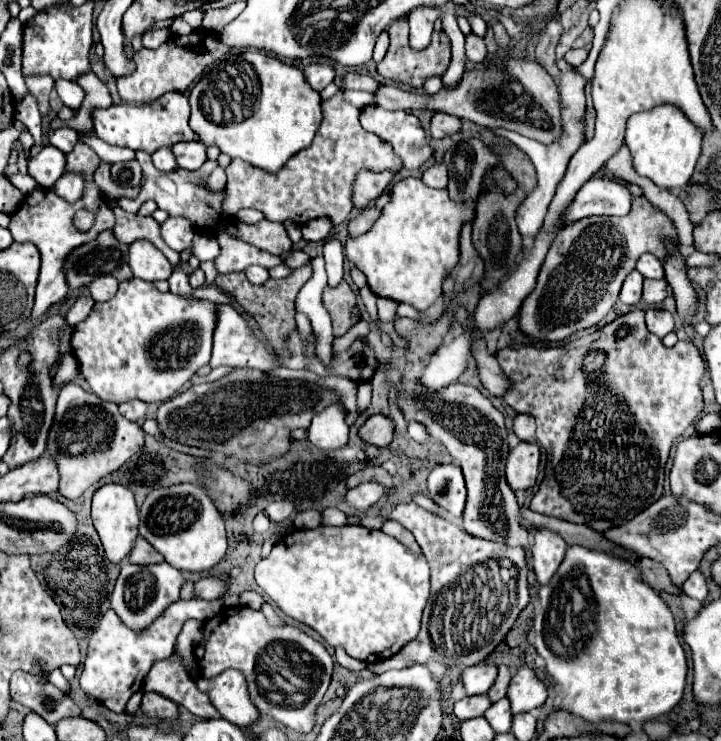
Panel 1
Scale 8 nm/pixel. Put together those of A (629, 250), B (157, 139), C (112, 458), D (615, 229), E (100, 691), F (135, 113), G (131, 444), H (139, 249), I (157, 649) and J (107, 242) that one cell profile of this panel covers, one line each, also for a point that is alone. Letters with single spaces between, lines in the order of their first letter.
A D
B F
C G
E I
H
J

